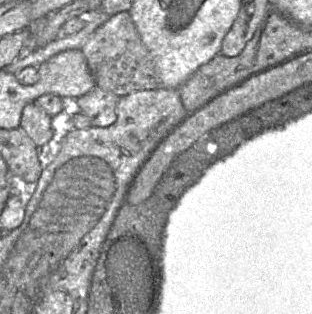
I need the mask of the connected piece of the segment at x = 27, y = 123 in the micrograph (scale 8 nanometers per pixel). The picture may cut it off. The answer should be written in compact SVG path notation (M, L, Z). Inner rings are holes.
M35 101L28 103L22 113L20 129L40 148L52 141L54 130L51 116Z

